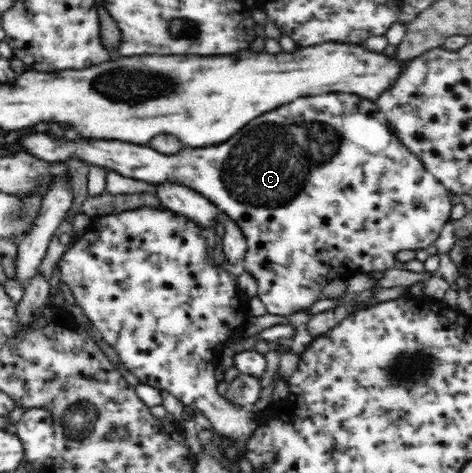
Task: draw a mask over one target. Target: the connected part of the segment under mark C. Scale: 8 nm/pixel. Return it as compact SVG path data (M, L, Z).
M329 91L328 93L306 95L290 102L290 104L286 104L286 106L282 106L282 108L278 108L278 110L272 110L272 112L252 120L244 130L240 130L238 134L234 134L230 140L226 140L220 146L202 146L194 148L194 150L190 150L191 147L188 147L188 150L182 150L174 156L160 154L160 151L147 145L113 140L85 140L84 137L70 138L68 135L66 137L56 137L50 132L34 132L31 135L19 138L16 142L22 150L27 150L28 154L34 154L36 158L46 162L66 164L70 158L74 158L74 160L82 160L88 165L103 166L110 171L134 180L147 183L167 184L167 182L172 182L172 184L186 185L188 188L196 190L197 193L206 196L212 204L216 204L220 210L226 212L229 220L236 221L238 229L244 233L247 246L243 260L244 270L256 279L258 285L257 296L265 304L268 313L285 317L296 311L308 309L312 304L318 302L320 300L320 290L326 284L332 282L334 278L340 278L342 274L344 274L344 278L348 278L350 272L382 272L386 268L394 268L396 254L400 250L432 249L432 244L439 237L442 226L448 220L451 220L450 210L452 210L455 202L442 182L428 172L424 163L416 158L406 146L400 144L400 140L392 134L392 130L388 130L388 122L384 122L384 113L381 112L380 107L374 101L356 94L348 95L345 92Z

